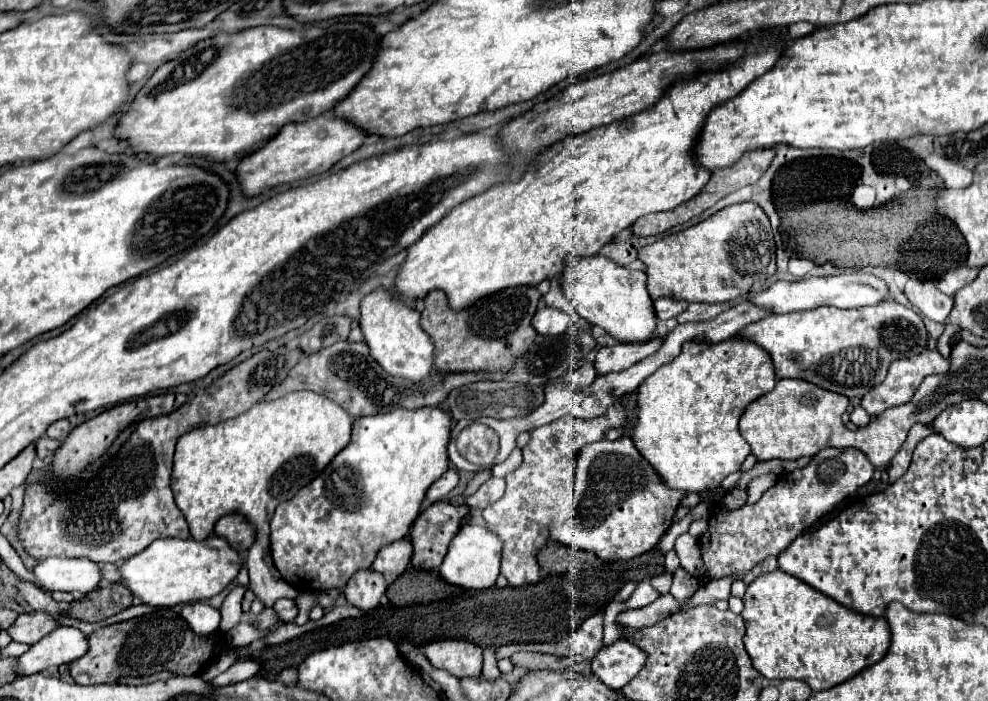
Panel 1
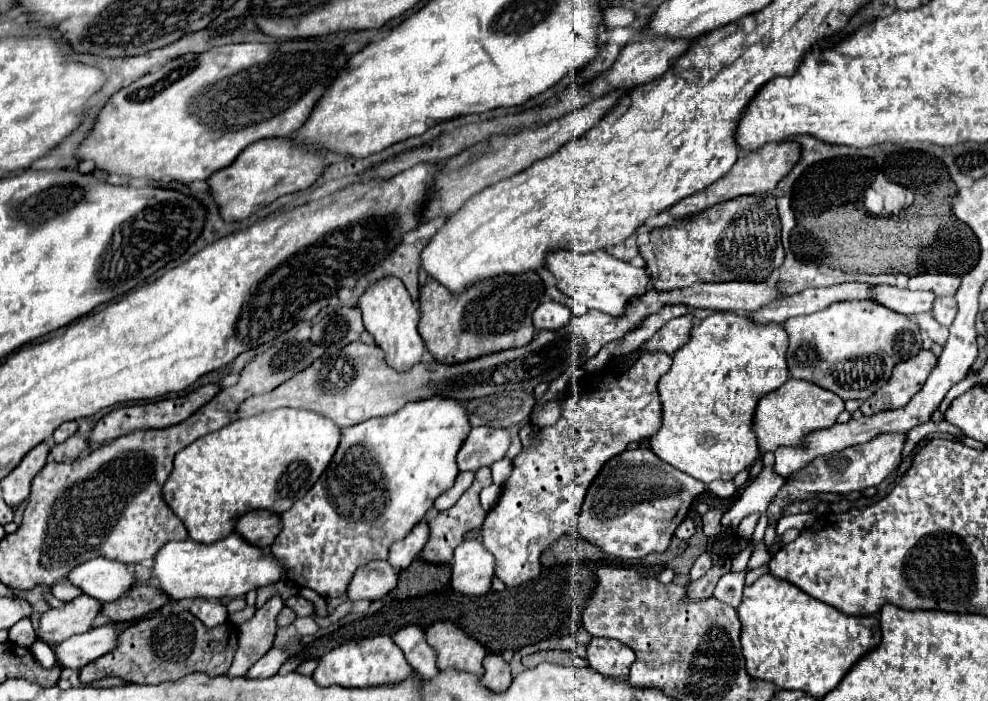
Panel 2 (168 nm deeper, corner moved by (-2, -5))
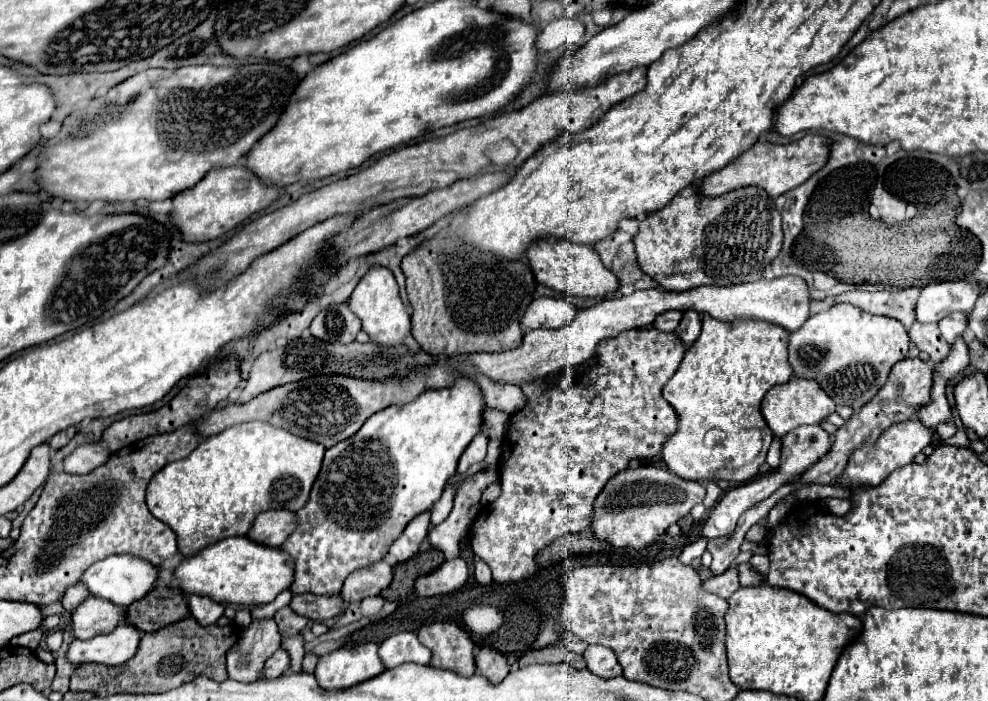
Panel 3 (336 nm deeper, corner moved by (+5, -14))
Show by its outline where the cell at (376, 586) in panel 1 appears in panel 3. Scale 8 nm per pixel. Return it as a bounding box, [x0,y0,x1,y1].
[342,560,392,604]

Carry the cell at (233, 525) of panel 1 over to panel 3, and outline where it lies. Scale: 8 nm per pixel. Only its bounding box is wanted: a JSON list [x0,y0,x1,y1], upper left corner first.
[248,510,298,546]

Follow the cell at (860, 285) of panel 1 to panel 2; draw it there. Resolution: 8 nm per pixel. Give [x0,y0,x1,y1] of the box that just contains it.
[871,285,935,315]

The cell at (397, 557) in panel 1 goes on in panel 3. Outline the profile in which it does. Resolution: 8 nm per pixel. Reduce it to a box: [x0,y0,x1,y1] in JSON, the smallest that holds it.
[386,510,430,566]

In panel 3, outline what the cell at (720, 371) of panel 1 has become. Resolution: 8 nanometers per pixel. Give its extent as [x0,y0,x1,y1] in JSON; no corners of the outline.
[662,314,792,484]

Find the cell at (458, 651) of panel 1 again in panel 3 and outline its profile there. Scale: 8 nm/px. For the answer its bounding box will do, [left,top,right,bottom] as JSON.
[418,622,474,676]

